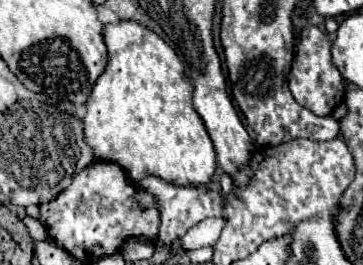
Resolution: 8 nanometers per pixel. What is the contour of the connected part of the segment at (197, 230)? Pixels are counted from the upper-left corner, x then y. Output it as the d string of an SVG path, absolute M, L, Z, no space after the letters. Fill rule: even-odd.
M210 217L210 219L200 221L200 225L194 225L182 237L182 247L184 249L200 249L206 245L216 245L224 225L226 225L224 217Z

